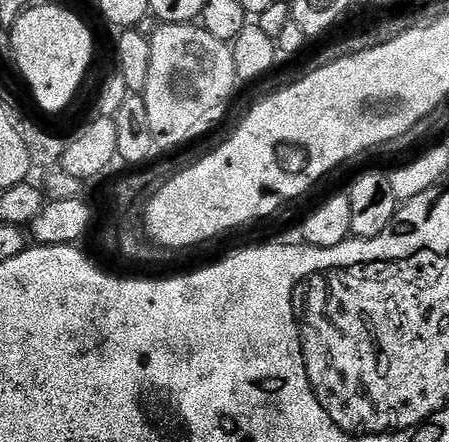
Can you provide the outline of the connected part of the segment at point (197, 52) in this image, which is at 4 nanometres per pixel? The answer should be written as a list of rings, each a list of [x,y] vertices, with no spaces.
[[[159,23],[157,27],[149,33],[152,63],[141,95],[148,106],[155,145],[159,149],[178,148],[200,139],[225,118],[234,87],[239,87],[240,81],[233,47],[220,38],[212,38],[201,23]]]

